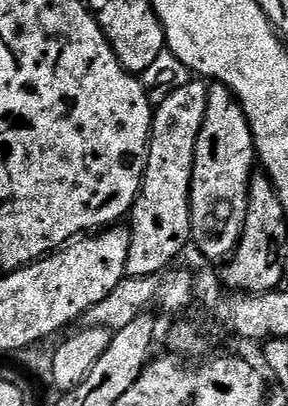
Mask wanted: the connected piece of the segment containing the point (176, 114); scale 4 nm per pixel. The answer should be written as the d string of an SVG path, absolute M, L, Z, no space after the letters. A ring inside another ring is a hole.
M191 81L171 91L161 103L154 107L154 120L150 126L150 148L146 154L146 168L142 174L142 188L134 209L128 216L130 248L128 249L127 276L148 277L161 275L171 266L170 263L190 243L190 182L196 153L196 137L200 137L200 125L204 121L204 109L208 105L208 87L205 82Z

